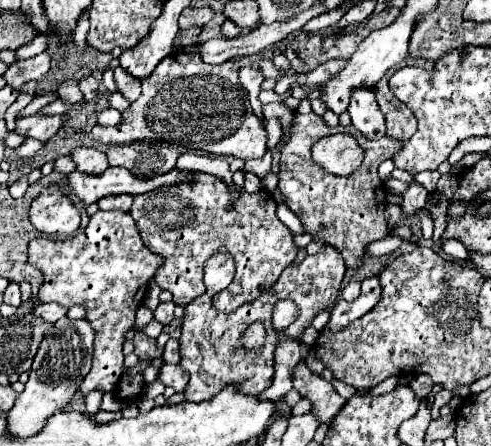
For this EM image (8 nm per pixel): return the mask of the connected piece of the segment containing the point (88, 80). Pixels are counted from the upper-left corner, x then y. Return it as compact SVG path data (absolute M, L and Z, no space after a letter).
M85 75L79 79L79 89L87 101L91 101L97 95L97 87L99 87L99 81L93 79L91 75Z

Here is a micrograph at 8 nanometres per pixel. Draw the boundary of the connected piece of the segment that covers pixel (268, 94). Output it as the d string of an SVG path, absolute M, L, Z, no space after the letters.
M289 88L284 94L281 95L276 94L274 90L270 91L262 90L259 94L259 99L261 103L265 105L271 102L277 102L277 101L283 102L286 98L291 96L291 94L292 94L291 88Z

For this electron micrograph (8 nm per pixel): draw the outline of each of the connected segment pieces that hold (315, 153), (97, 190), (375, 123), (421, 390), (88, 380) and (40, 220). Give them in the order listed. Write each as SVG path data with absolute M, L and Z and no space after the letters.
M337 133L319 139L311 153L316 164L336 176L351 175L365 159L365 151L349 133Z
M109 167L107 171L103 171L99 175L89 175L89 173L77 173L75 171L75 173L67 175L67 181L69 181L69 189L73 189L75 195L83 203L89 205L89 203L95 203L97 199L101 199L105 195L147 193L147 191L153 191L161 185L173 185L173 183L185 181L189 177L191 177L191 171L173 169L171 173L165 173L165 175L155 177L155 179L137 179L127 169Z
M363 87L353 89L347 111L353 119L355 129L359 129L365 137L381 139L385 135L385 117L371 89L363 89Z
M421 373L421 375L413 377L413 379L409 381L409 385L413 387L413 391L417 391L417 393L419 393L419 397L427 397L427 395L431 393L431 385L433 385L433 381L431 381L431 377L429 377L429 375Z
M97 211L83 233L77 233L69 239L33 239L29 243L29 263L35 265L43 273L43 283L39 287L39 293L35 295L41 303L55 301L63 307L71 305L83 305L87 309L85 319L91 323L95 331L95 353L93 353L93 367L87 373L87 377L81 383L81 393L87 395L93 389L101 391L113 391L121 373L123 373L123 343L125 333L133 327L135 313L139 305L143 303L149 281L155 277L159 267L165 263L161 255L155 255L149 251L135 227L135 221L125 211Z
M52 185L39 194L29 209L37 231L49 235L73 235L79 229L79 211L67 199L67 193Z

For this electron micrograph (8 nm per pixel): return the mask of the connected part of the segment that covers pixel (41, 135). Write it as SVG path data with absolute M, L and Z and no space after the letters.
M31 115L31 117L17 119L15 133L21 135L21 137L31 137L31 139L45 143L47 139L53 137L53 133L57 133L57 129L61 129L61 125L63 125L61 115L53 115L53 117Z

